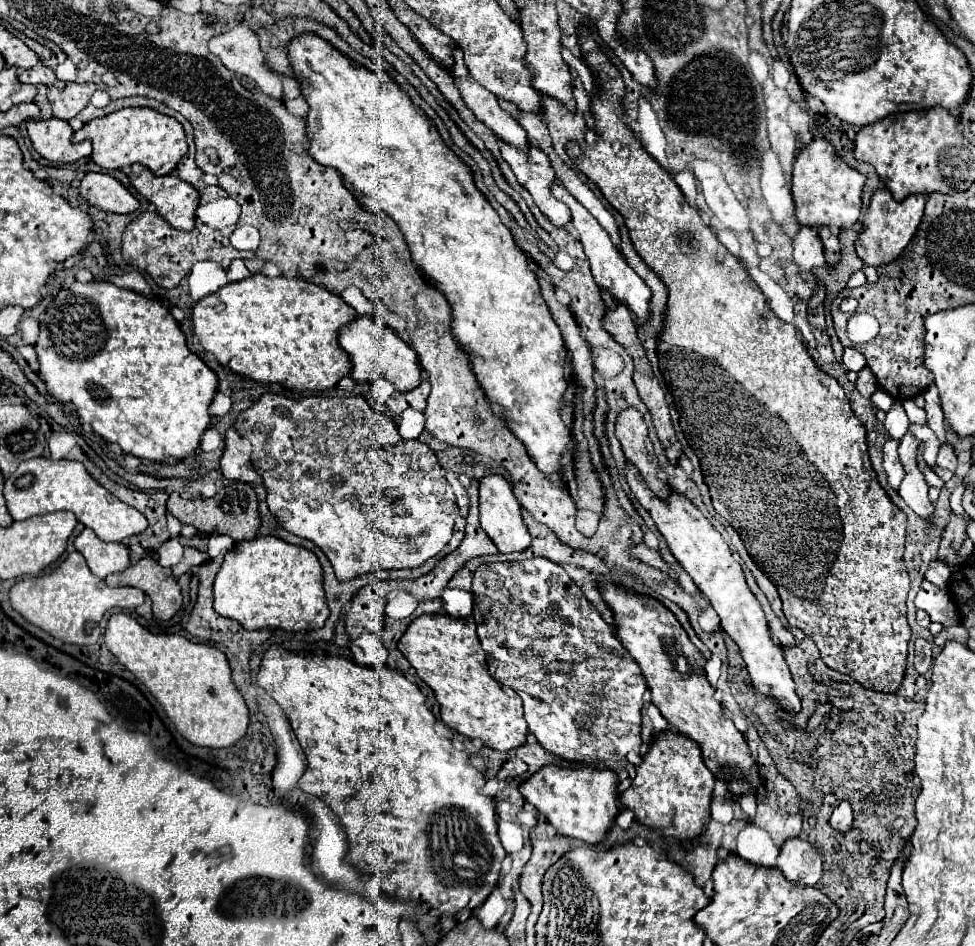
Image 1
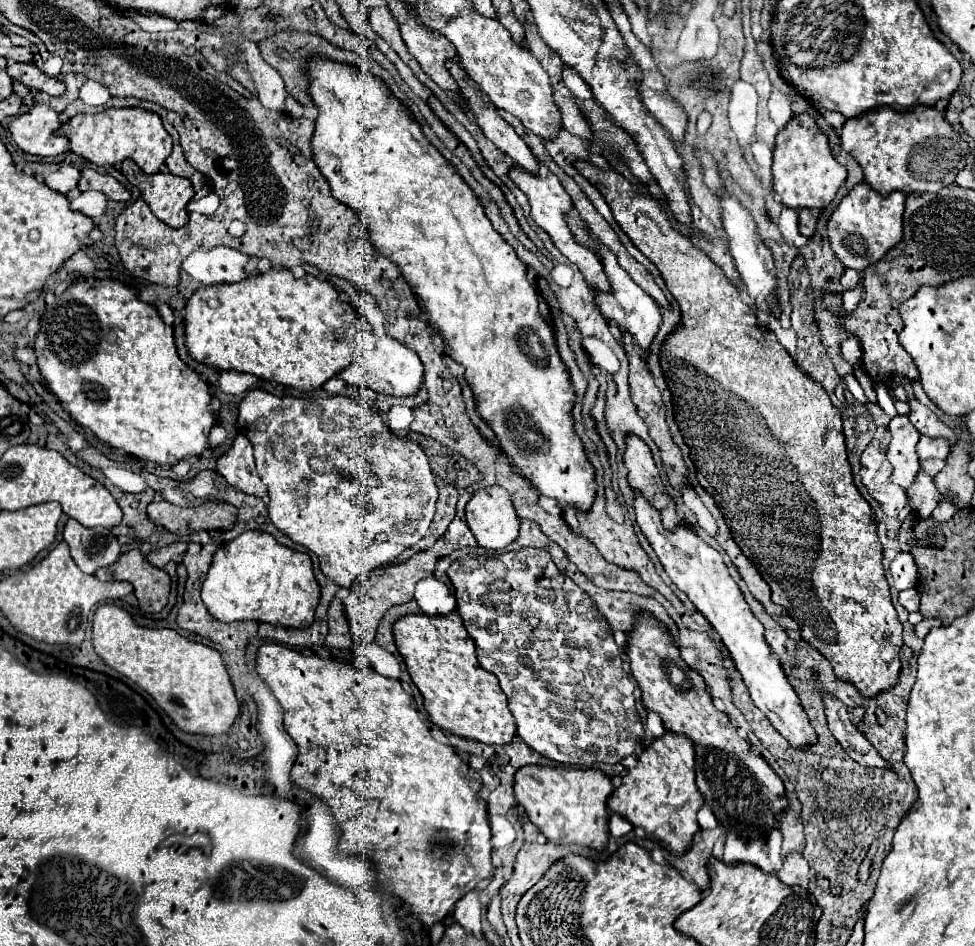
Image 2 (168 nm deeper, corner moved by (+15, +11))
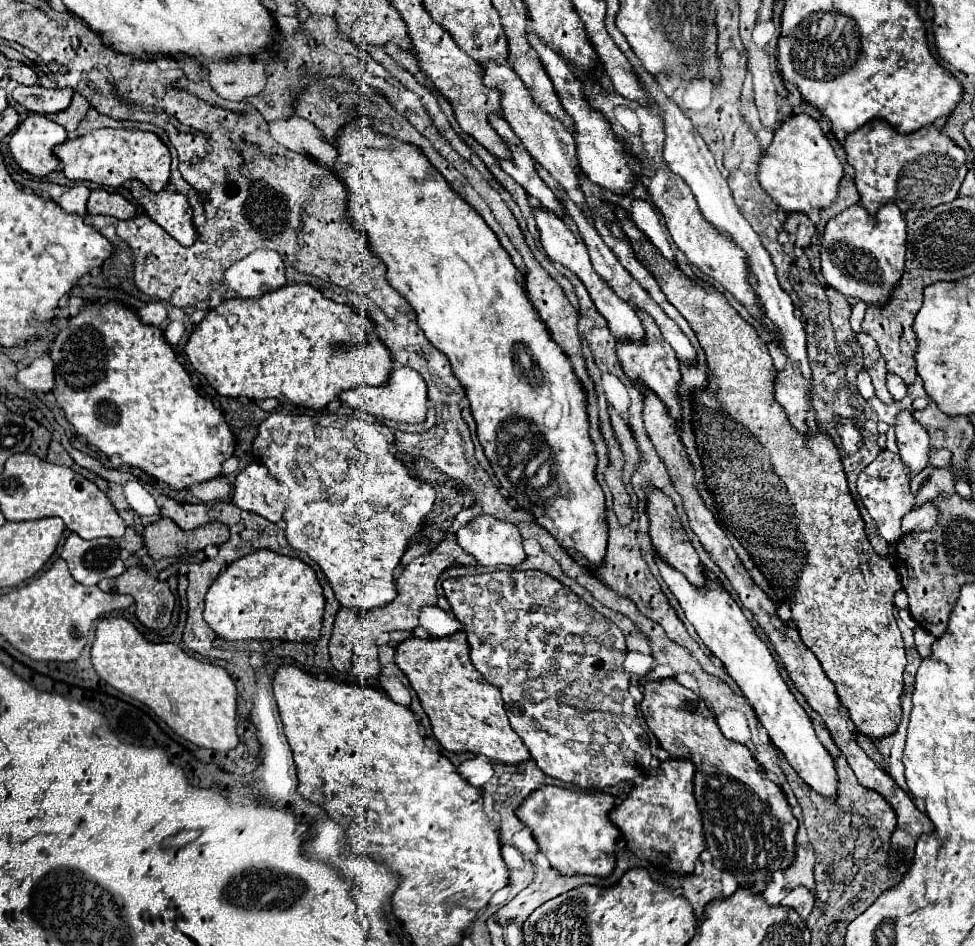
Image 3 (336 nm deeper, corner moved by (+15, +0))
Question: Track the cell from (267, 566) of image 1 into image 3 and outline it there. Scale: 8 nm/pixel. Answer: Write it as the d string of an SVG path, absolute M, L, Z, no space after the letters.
M256 551L228 565L206 593L204 621L226 641L280 639L312 643L320 639L324 595L310 565L296 557Z

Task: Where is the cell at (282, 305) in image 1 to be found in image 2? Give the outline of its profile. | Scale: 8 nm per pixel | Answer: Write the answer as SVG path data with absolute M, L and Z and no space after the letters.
M268 270L258 276L248 276L244 282L220 284L216 290L214 286L196 290L186 302L184 328L186 346L194 360L216 370L238 370L276 380L302 392L320 388L326 380L346 368L354 352L354 334L358 330L372 330L354 304L348 308L348 304L338 300L338 292L330 282L320 282L310 274L296 280L290 270Z

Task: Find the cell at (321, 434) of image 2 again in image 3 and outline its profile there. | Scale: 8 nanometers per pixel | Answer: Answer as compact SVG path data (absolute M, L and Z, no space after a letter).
M272 412L260 423L252 453L258 463L266 465L290 489L284 511L288 543L308 553L320 565L340 605L372 611L394 601L394 569L400 565L408 539L422 527L424 515L430 513L436 493L430 485L412 477L410 469L392 455L384 433L372 423L346 415L310 417Z

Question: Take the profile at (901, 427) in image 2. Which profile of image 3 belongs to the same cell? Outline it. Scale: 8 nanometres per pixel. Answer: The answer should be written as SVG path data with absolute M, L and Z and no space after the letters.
M900 411L894 423L896 439L902 455L902 463L910 467L910 477L928 467L930 437L928 431L912 417L912 411Z

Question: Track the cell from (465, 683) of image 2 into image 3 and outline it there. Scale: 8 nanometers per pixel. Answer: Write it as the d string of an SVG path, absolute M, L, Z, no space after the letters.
M464 631L436 639L410 637L396 647L394 663L418 693L420 703L430 717L432 733L446 751L480 753L504 765L516 765L530 759L528 747L522 745L508 723L500 691L484 681L482 673L472 665Z

